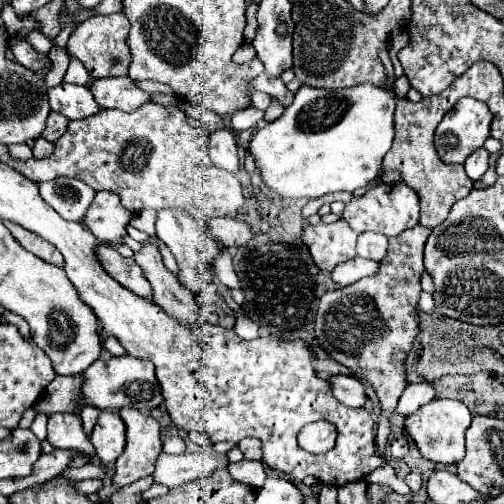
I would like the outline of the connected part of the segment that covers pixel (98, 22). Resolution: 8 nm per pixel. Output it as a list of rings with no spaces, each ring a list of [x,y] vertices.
[[[122,12],[108,16],[92,16],[76,26],[76,30],[68,40],[66,50],[74,54],[94,78],[128,76],[130,68],[130,46],[126,44],[128,32],[130,32],[130,20]]]

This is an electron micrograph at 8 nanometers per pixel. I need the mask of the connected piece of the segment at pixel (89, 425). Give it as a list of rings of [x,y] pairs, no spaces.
[[[86,406],[82,412],[80,412],[80,418],[82,418],[82,424],[84,424],[84,432],[90,436],[90,430],[94,428],[94,422],[98,420],[98,414],[100,414],[100,410],[96,410],[96,408],[90,408],[90,406]]]

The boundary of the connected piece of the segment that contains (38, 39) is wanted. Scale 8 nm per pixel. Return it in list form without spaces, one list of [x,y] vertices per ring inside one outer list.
[[[30,32],[26,36],[26,40],[40,52],[40,54],[48,54],[48,50],[52,48],[52,42],[42,34],[42,32]]]

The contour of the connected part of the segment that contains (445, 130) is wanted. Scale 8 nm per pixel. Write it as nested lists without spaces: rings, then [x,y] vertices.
[[[462,98],[454,104],[454,108],[442,118],[442,122],[436,128],[434,134],[434,146],[442,162],[446,164],[462,164],[466,158],[482,148],[484,140],[490,136],[490,124],[492,124],[492,114],[484,102],[478,102],[474,98]]]

